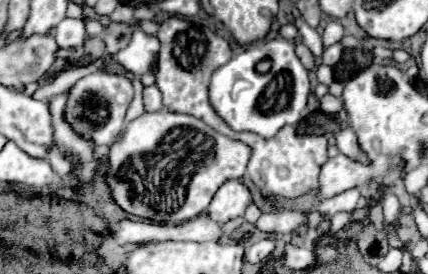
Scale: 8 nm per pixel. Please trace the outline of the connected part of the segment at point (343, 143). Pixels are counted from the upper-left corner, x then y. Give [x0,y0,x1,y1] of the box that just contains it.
[337,125,365,161]

